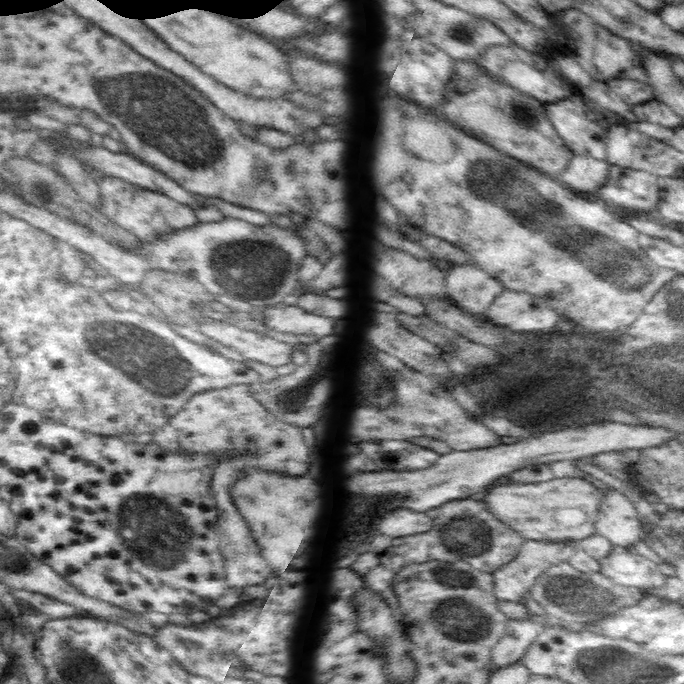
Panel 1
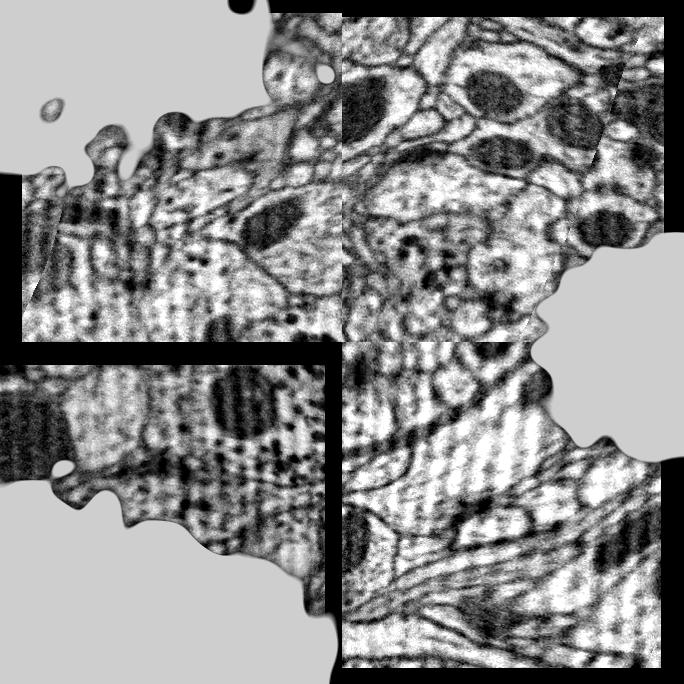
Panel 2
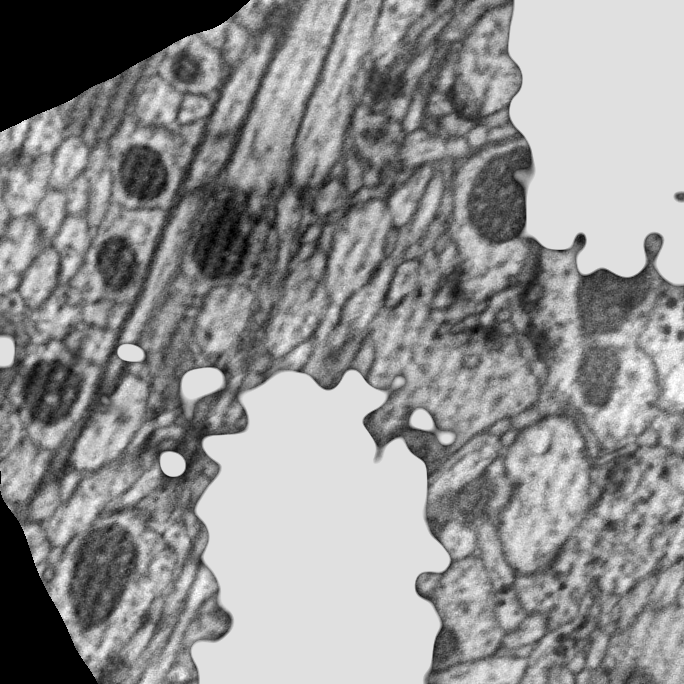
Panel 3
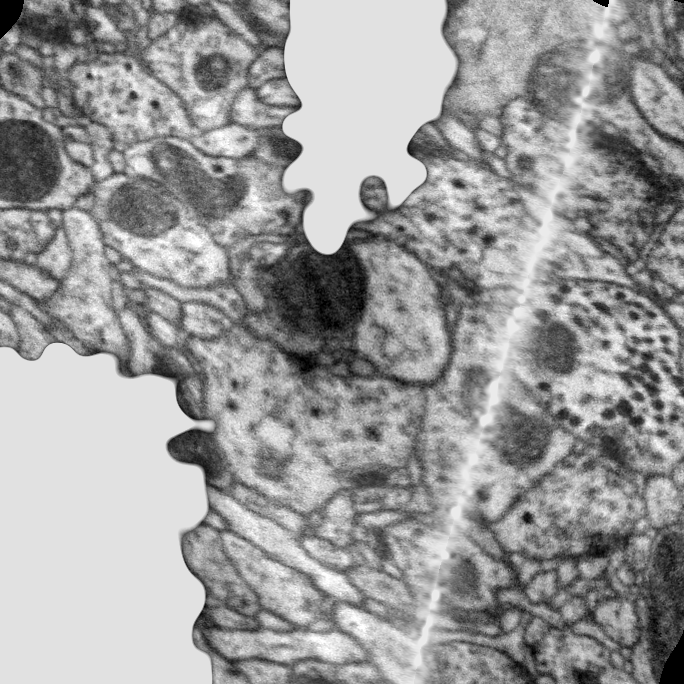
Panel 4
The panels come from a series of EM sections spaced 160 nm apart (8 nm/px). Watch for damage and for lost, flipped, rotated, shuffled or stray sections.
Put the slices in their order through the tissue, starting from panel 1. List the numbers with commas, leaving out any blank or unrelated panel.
1, 2, 4, 3

